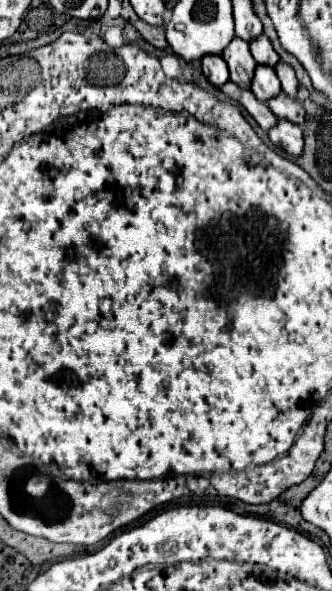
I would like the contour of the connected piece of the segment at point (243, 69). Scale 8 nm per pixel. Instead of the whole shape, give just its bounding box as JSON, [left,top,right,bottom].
[223,37,255,89]

